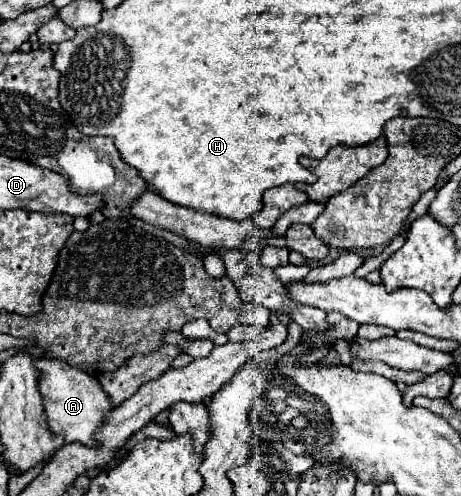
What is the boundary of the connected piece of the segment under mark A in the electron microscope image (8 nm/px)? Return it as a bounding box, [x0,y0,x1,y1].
[35,358,109,446]

